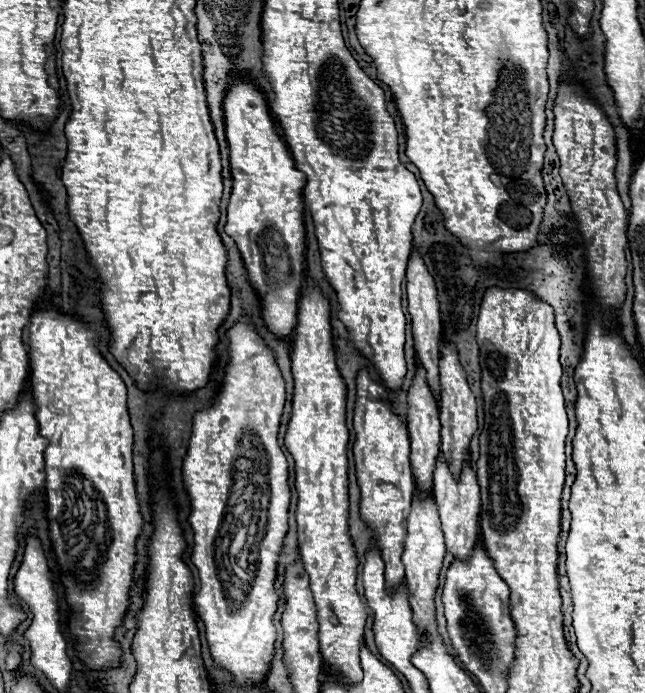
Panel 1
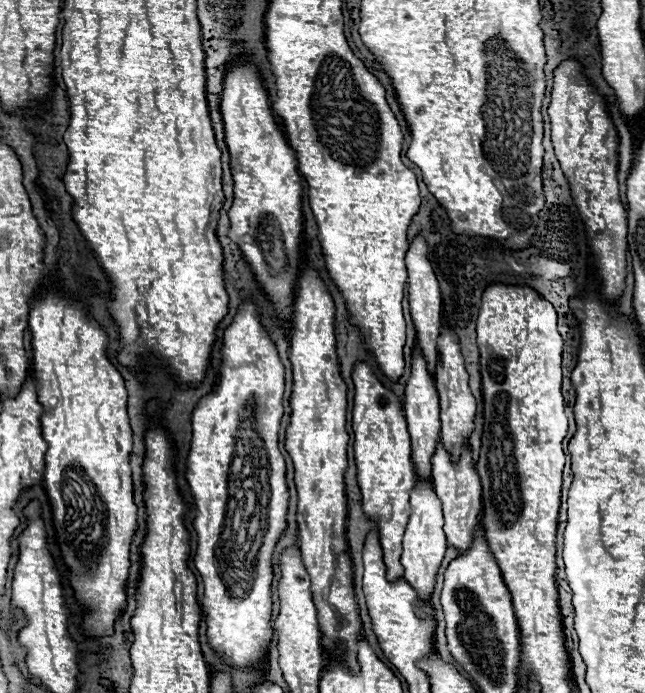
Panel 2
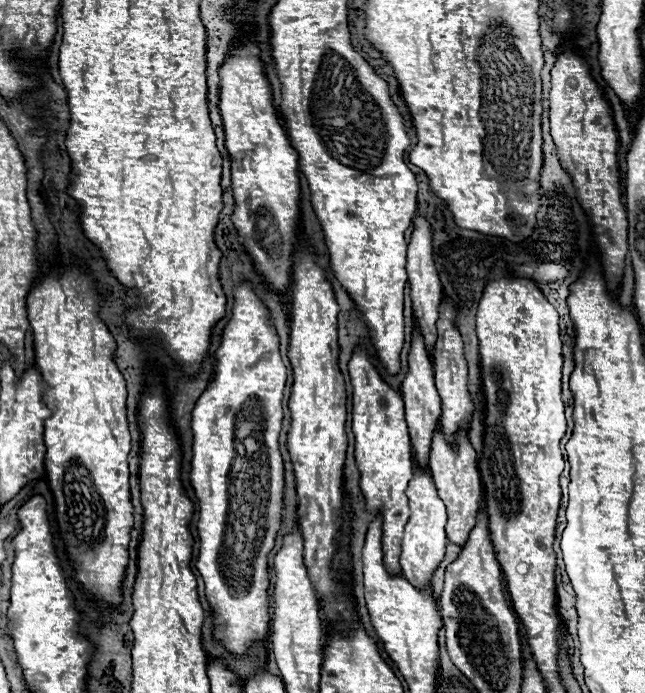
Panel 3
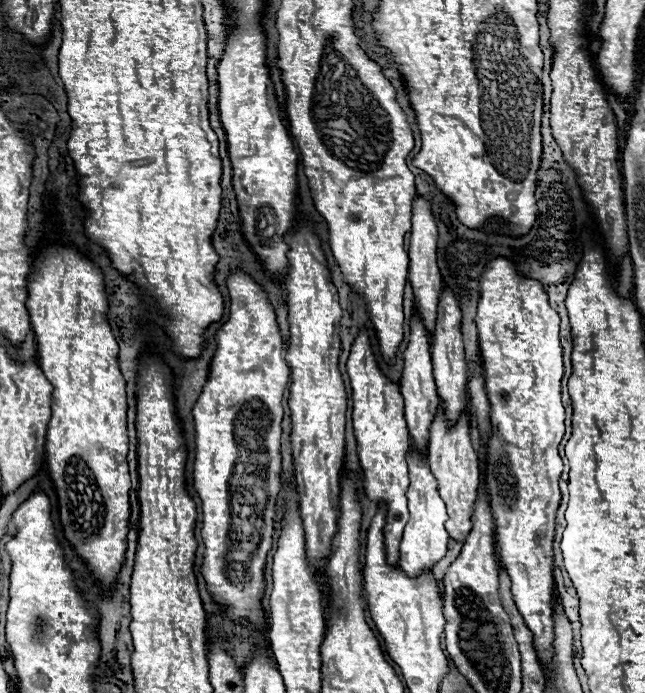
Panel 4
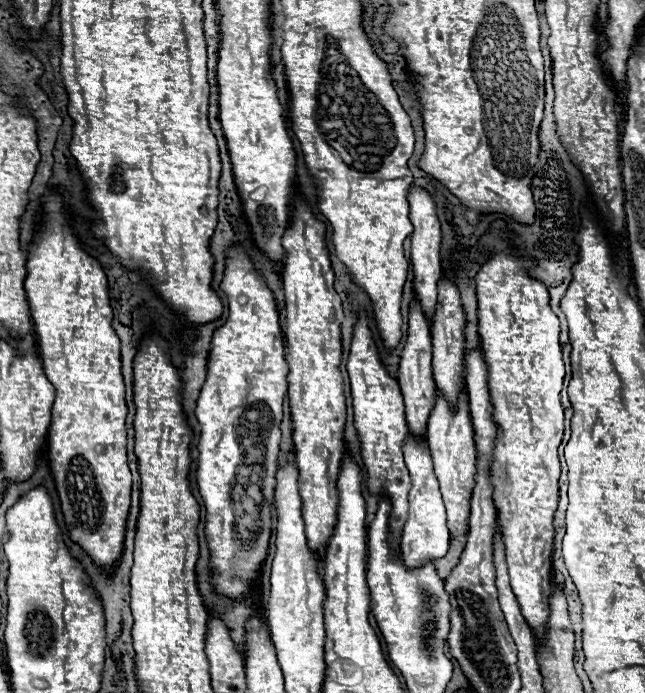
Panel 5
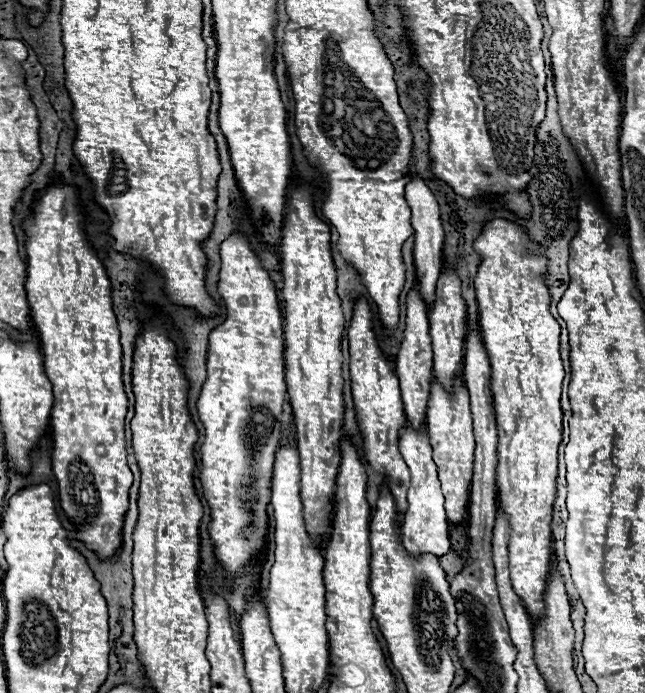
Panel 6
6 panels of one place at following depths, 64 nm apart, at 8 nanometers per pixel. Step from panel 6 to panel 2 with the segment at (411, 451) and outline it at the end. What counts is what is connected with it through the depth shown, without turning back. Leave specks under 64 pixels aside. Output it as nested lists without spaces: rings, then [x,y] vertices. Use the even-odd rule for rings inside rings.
[[[418,480],[416,486],[410,492],[410,504],[412,504],[412,514],[410,514],[410,522],[406,526],[406,534],[404,534],[404,552],[402,552],[402,566],[404,566],[404,580],[416,590],[418,600],[422,600],[424,604],[430,604],[430,596],[434,592],[434,584],[436,584],[436,574],[438,568],[442,564],[444,552],[446,552],[446,538],[442,532],[444,526],[444,518],[442,518],[442,504],[438,502],[438,496],[434,494],[434,488],[430,482],[422,482]]]

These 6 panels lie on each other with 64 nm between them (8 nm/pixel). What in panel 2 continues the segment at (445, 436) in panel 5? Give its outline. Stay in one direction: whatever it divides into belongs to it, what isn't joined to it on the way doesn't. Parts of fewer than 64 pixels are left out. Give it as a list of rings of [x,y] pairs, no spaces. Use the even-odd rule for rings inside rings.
[[[438,442],[436,454],[432,458],[432,484],[434,484],[436,496],[442,502],[444,532],[446,532],[448,546],[456,548],[458,554],[466,554],[466,550],[472,544],[474,528],[478,526],[478,516],[482,512],[482,502],[480,502],[482,486],[480,486],[480,478],[478,478],[474,466],[472,466],[472,452],[470,452],[470,448],[466,446],[462,450],[462,458],[458,462],[450,462],[450,456],[446,456],[444,446]]]

